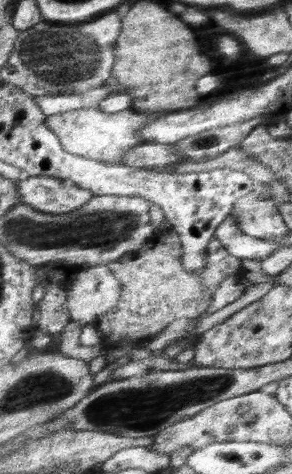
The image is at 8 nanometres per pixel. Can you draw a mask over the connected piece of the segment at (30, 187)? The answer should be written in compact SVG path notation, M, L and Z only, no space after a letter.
M49 176L27 178L17 184L17 191L21 203L43 213L59 215L76 212L96 196L71 180Z

